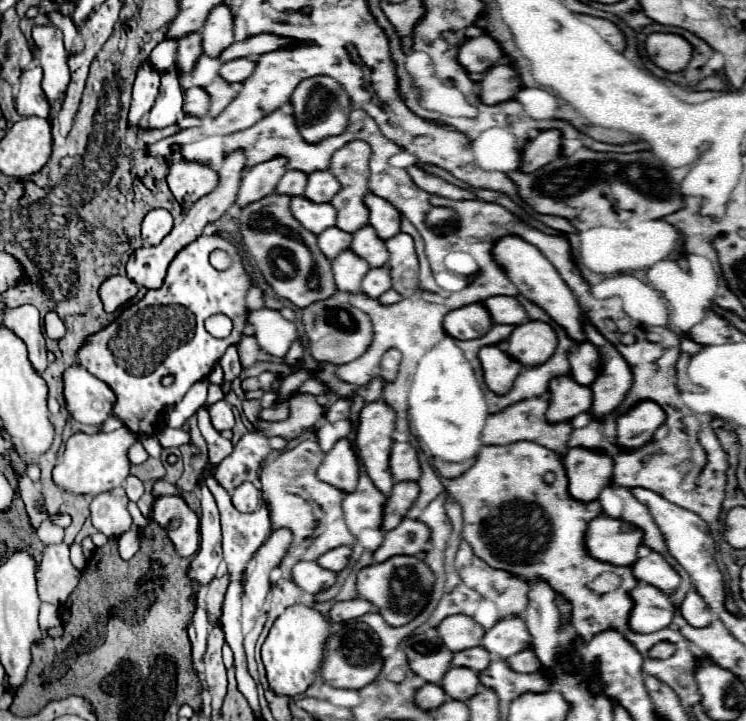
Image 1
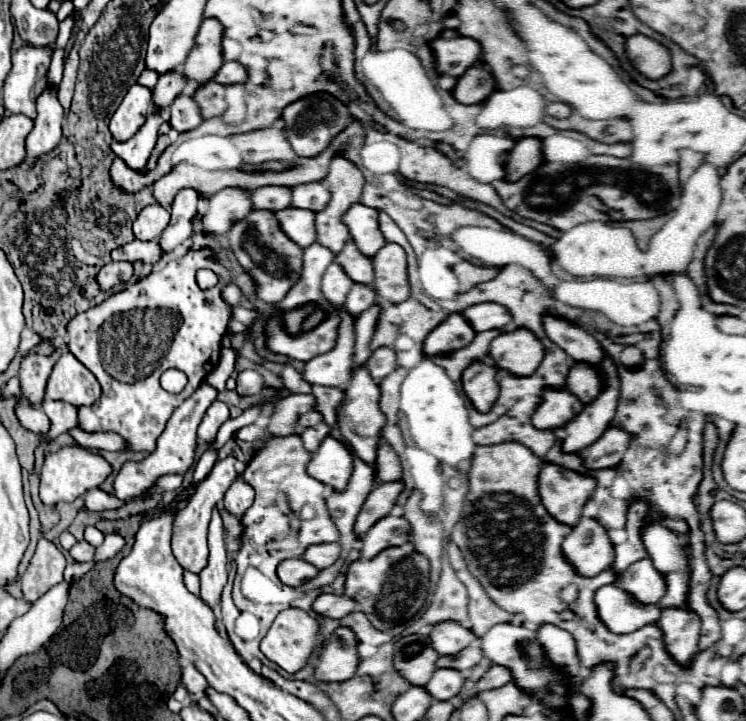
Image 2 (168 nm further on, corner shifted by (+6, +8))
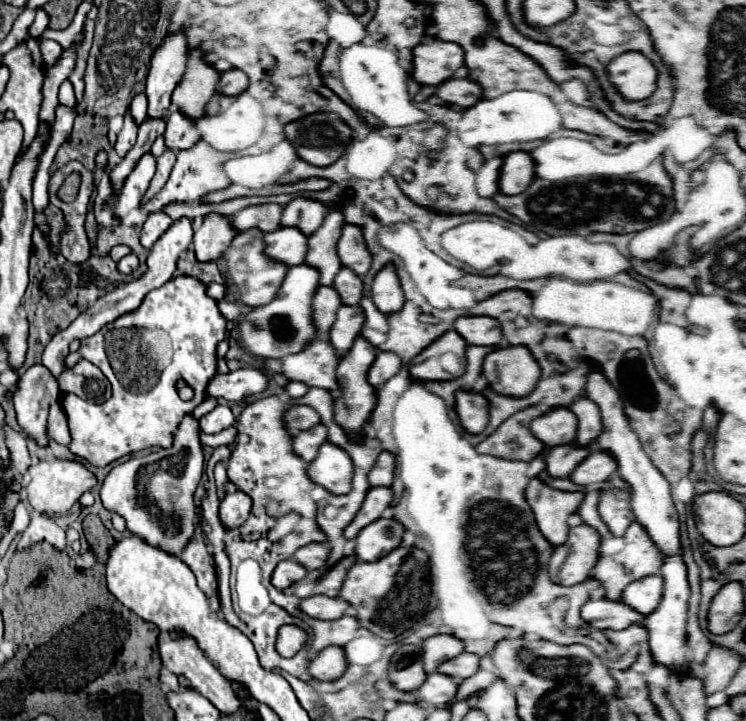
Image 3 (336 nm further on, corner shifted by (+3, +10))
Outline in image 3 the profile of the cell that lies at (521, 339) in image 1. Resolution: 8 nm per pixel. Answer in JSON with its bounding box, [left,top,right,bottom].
[483,346,541,396]

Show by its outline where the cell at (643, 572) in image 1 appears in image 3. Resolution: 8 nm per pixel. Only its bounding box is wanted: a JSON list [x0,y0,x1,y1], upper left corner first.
[623,574,663,614]

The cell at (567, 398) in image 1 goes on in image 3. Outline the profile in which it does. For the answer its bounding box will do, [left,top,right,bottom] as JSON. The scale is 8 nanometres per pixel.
[531,408,577,446]

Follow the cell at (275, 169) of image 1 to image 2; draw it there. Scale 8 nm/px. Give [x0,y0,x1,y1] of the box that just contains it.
[200,188,252,234]

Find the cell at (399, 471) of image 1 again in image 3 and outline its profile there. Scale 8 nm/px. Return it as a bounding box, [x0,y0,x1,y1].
[369,452,395,486]

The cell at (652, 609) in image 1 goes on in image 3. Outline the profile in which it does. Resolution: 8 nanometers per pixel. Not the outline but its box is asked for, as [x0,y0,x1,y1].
[581,598,645,630]

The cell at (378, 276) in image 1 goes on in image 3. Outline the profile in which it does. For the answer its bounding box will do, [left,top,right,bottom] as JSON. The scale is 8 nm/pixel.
[331,306,365,352]

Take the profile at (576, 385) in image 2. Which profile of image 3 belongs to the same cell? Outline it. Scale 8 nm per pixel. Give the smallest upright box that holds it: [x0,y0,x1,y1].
[569,396,601,446]

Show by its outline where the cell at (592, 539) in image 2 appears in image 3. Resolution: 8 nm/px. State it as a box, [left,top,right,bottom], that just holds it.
[549,524,601,586]

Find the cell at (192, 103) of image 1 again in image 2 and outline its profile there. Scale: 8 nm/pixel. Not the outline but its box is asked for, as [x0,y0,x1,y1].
[168,96,202,132]

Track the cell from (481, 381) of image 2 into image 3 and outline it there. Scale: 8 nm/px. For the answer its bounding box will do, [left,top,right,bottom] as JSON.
[457,390,489,434]

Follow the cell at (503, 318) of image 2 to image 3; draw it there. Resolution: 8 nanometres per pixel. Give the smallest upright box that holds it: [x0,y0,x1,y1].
[453,316,503,346]

